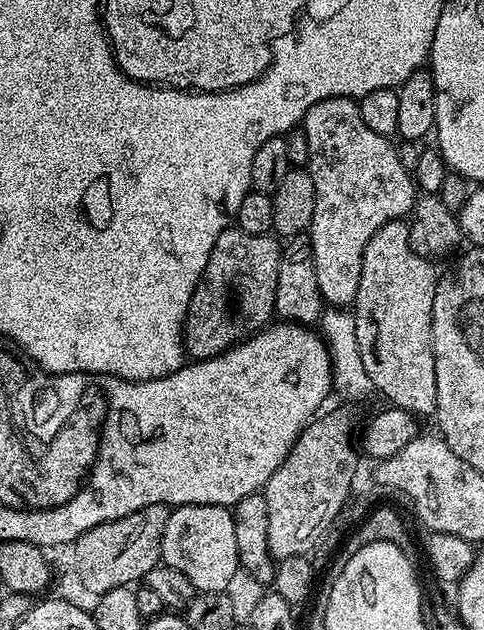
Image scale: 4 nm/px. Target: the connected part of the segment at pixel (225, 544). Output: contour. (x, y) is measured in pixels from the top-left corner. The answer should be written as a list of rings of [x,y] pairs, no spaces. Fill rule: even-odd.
[[[179,505],[170,512],[167,527],[163,527],[161,540],[161,560],[164,564],[183,571],[191,579],[198,593],[224,593],[230,587],[233,576],[239,573],[239,543],[235,543],[235,523],[233,514],[223,505]]]

